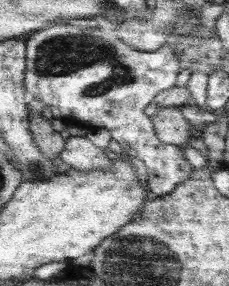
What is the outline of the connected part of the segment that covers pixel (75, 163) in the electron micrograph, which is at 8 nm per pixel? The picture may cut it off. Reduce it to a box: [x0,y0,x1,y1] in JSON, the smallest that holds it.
[60,137,113,172]

